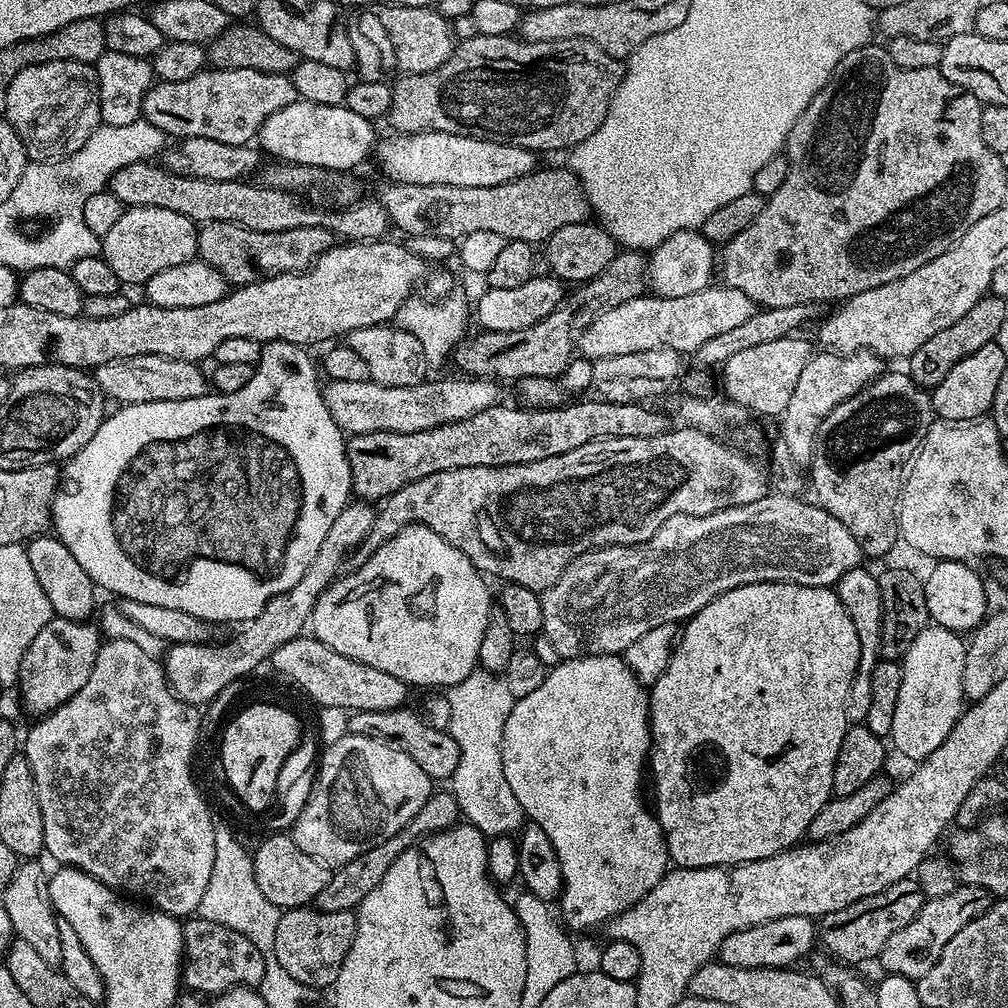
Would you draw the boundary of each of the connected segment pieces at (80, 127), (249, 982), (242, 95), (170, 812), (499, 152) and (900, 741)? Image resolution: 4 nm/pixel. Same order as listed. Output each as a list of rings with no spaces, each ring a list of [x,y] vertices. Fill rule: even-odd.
[[[73,60],[26,66],[10,82],[10,90],[6,90],[3,115],[18,130],[29,161],[51,162],[74,154],[102,123],[95,67]]]
[[[199,916],[187,919],[183,925],[185,962],[182,966],[182,980],[189,991],[202,996],[217,996],[232,988],[256,988],[259,985],[265,973],[265,959],[250,938],[228,926],[209,922]]]
[[[209,67],[207,70],[199,72],[194,78],[186,78],[186,82],[166,82],[161,80],[153,83],[152,89],[146,94],[144,99],[143,119],[149,120],[154,126],[158,126],[158,130],[164,132],[165,137],[183,138],[186,136],[201,136],[202,138],[214,138],[214,142],[226,142],[230,146],[238,146],[239,144],[252,144],[260,135],[260,128],[266,122],[266,118],[270,118],[276,110],[282,110],[282,106],[290,106],[290,102],[297,100],[297,94],[294,90],[294,82],[291,75],[279,76],[278,74],[262,74],[258,70],[226,70],[225,68]]]
[[[105,639],[98,650],[98,658],[94,658],[94,670],[90,670],[90,679],[86,682],[86,686],[82,686],[82,690],[78,690],[74,698],[70,698],[36,722],[36,725],[29,730],[28,737],[25,740],[23,737],[22,754],[30,762],[30,770],[34,774],[34,786],[38,790],[38,806],[42,806],[44,852],[52,855],[57,860],[55,862],[57,865],[82,870],[98,878],[98,882],[102,882],[107,888],[117,889],[133,897],[141,896],[136,898],[147,902],[153,909],[168,912],[177,918],[188,918],[196,912],[198,902],[202,902],[202,894],[210,883],[210,874],[214,867],[215,830],[212,823],[208,824],[204,805],[197,799],[196,792],[193,792],[192,788],[194,785],[192,754],[202,736],[202,726],[200,730],[202,716],[197,705],[188,704],[172,693],[172,688],[164,677],[163,663],[156,659],[153,653],[142,650],[142,646],[134,646],[134,642]]]
[[[405,132],[391,134],[379,141],[374,149],[374,160],[380,163],[389,181],[398,184],[445,184],[446,186],[502,186],[522,178],[538,164],[537,153],[513,144],[499,144],[497,140],[483,140],[480,136],[459,136],[449,132]]]
[[[929,626],[921,630],[914,642],[910,642],[902,658],[902,686],[898,689],[898,707],[894,710],[890,744],[911,762],[922,761],[934,754],[934,750],[946,742],[966,707],[962,690],[965,647],[966,640],[961,633]]]

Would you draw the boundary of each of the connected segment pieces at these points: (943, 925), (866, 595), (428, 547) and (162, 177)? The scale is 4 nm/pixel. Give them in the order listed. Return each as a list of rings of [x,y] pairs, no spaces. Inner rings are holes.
[[[957,886],[944,897],[925,899],[918,915],[906,922],[898,934],[890,934],[886,946],[882,946],[878,964],[885,968],[883,971],[889,976],[901,976],[913,982],[921,980],[930,971],[930,966],[938,962],[942,950],[946,950],[946,942],[950,942],[950,938],[954,938],[954,934],[958,934],[966,922],[981,916],[993,902],[991,892],[971,886]]]
[[[861,566],[850,570],[834,586],[834,591],[846,606],[846,614],[850,614],[850,622],[854,622],[854,630],[858,630],[858,646],[860,661],[854,682],[850,686],[850,694],[846,698],[846,718],[849,725],[863,725],[866,714],[870,710],[870,676],[874,674],[876,661],[881,659],[880,639],[882,638],[882,594],[877,573],[867,572]]]
[[[411,524],[398,534],[394,534],[390,542],[378,546],[378,550],[370,554],[370,558],[363,566],[351,569],[347,574],[333,580],[331,586],[316,599],[316,605],[312,611],[311,635],[321,640],[326,646],[330,646],[330,650],[338,650],[338,654],[346,654],[346,658],[354,658],[354,662],[366,662],[366,666],[375,666],[377,670],[383,670],[385,674],[394,674],[394,678],[402,678],[402,682],[406,685],[417,684],[420,688],[426,688],[425,690],[447,690],[452,685],[462,682],[462,678],[477,671],[482,634],[486,634],[486,622],[492,612],[494,596],[493,593],[492,596],[488,593],[489,581],[472,565],[470,558],[466,558],[462,550],[450,546],[446,538],[434,534],[434,530],[430,530],[424,524]]]
[[[141,162],[122,166],[118,174],[112,176],[110,190],[124,205],[130,208],[142,206],[162,206],[162,210],[174,210],[177,214],[186,214],[186,218],[195,220],[197,225],[210,222],[230,222],[246,226],[259,232],[277,232],[278,230],[298,230],[304,226],[329,228],[337,237],[348,242],[371,242],[379,240],[389,231],[390,221],[379,199],[357,199],[347,206],[337,207],[337,212],[323,212],[320,208],[311,208],[303,204],[301,197],[294,192],[270,188],[263,183],[248,184],[247,179],[214,182],[206,178],[190,178],[174,174],[156,162]]]

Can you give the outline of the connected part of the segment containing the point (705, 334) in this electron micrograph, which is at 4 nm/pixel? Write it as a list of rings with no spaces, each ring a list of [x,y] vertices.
[[[709,286],[698,290],[698,294],[682,294],[682,298],[645,294],[595,316],[580,334],[578,352],[581,357],[587,357],[591,361],[659,348],[669,348],[681,354],[694,354],[698,346],[710,342],[710,338],[725,330],[738,327],[756,310],[757,305],[746,294],[742,294],[742,290],[723,286]]]

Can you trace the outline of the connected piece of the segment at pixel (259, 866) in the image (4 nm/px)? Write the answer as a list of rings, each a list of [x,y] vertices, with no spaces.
[[[288,834],[268,836],[254,848],[252,861],[254,878],[258,878],[262,894],[266,894],[266,898],[281,910],[311,905],[330,877],[329,869],[314,858],[310,858],[310,854],[298,850],[298,846]]]

